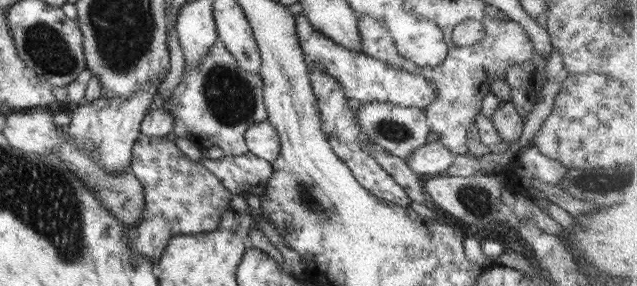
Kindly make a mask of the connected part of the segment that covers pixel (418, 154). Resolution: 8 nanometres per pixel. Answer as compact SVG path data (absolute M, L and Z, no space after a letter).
M439 141L430 142L423 147L419 147L419 149L415 149L412 157L405 159L409 167L419 175L443 173L453 165L453 161L455 161L455 153Z

